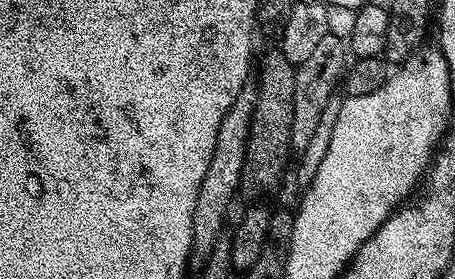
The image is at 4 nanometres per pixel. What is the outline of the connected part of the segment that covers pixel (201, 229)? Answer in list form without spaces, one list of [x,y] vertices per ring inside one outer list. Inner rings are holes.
[[[254,86],[244,87],[237,101],[229,109],[229,113],[225,115],[225,121],[221,121],[221,129],[217,131],[217,145],[213,151],[213,161],[209,163],[209,169],[205,171],[205,181],[201,183],[193,217],[191,249],[196,260],[198,258],[200,261],[206,260],[215,248],[220,235],[224,234],[223,218],[227,215],[227,206],[230,205],[235,190],[243,183],[243,166],[247,152],[247,138],[251,132],[251,114],[255,108],[255,92]]]

